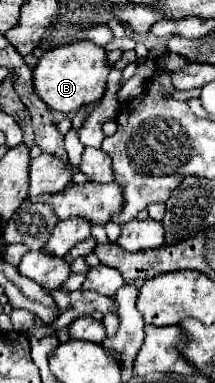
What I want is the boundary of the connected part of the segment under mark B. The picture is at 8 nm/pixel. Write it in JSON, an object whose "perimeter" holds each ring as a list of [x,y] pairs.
{"perimeter":[[[79,41],[69,47],[55,47],[47,51],[37,67],[33,69],[33,87],[35,93],[41,97],[41,101],[51,109],[65,115],[77,113],[83,105],[89,105],[103,97],[107,75],[111,67],[107,65],[107,53],[101,47],[95,47],[93,43]]]}

